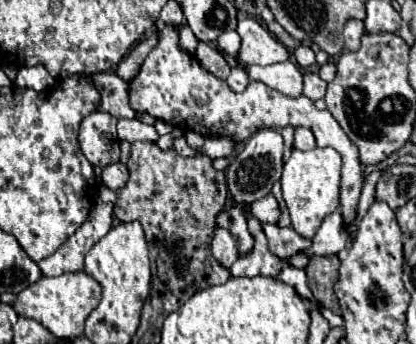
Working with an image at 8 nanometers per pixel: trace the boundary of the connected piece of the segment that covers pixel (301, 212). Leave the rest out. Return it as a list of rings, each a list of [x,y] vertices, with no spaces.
[[[292,148],[290,158],[284,164],[282,172],[282,196],[290,212],[292,228],[302,238],[312,238],[322,220],[336,212],[338,192],[340,192],[340,154],[334,148],[314,148],[314,150],[296,150]]]

